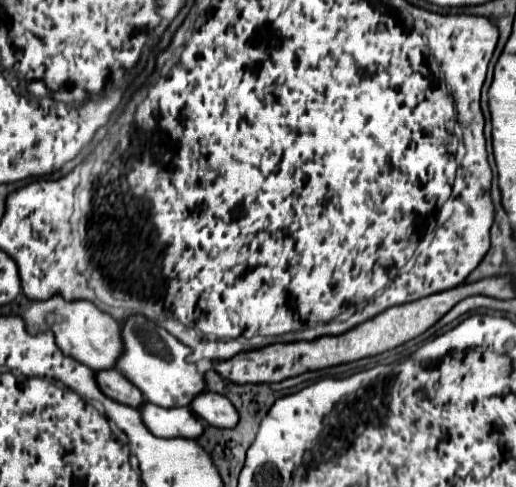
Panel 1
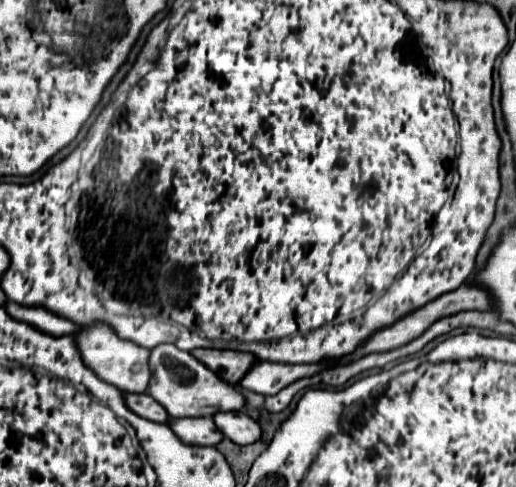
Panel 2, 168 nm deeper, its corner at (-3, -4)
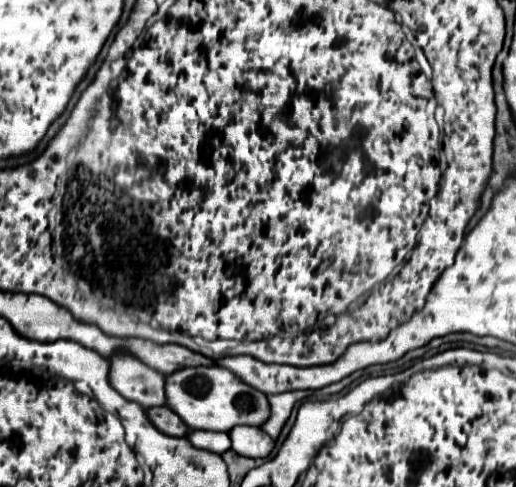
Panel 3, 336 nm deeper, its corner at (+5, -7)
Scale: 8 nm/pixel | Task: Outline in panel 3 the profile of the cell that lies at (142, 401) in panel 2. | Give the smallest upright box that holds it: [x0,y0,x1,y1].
[147,406,189,438]

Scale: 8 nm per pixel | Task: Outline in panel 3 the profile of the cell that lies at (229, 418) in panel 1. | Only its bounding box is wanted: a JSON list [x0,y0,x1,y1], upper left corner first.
[229,426,275,458]

